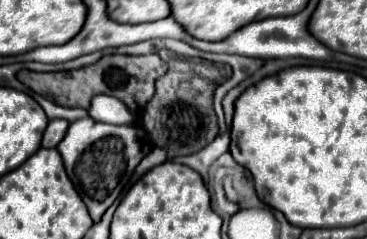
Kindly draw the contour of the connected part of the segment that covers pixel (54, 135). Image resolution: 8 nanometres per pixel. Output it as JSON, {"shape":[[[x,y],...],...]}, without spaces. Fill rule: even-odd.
{"shape":[[[50,120],[44,138],[42,138],[42,146],[44,148],[56,148],[60,144],[60,140],[64,138],[68,130],[68,122],[66,120]]]}

